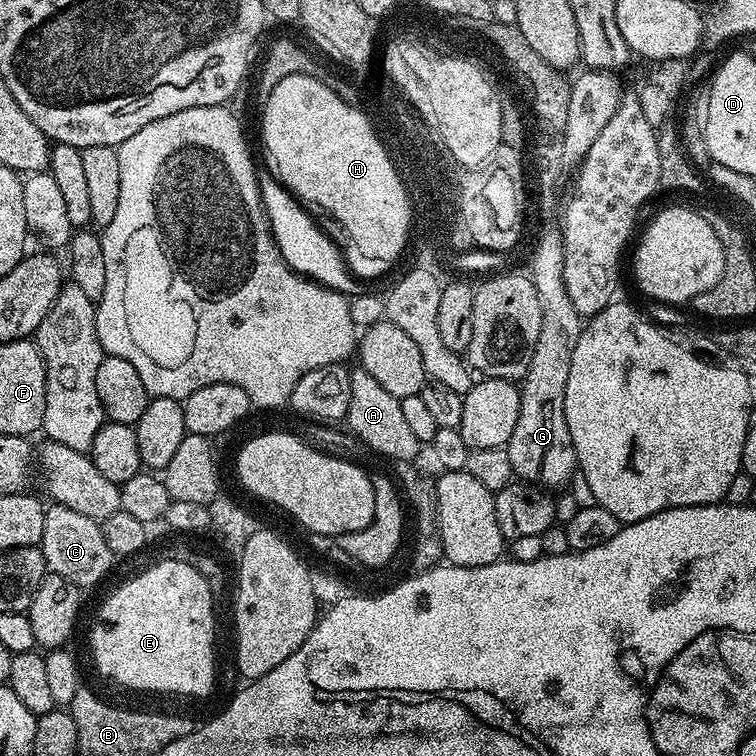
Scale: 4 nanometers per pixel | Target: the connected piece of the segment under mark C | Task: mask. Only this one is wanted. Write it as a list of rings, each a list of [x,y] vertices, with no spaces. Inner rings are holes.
[[[49,503],[44,509],[42,542],[38,546],[48,563],[51,575],[66,578],[81,590],[92,588],[112,568],[114,557],[104,537],[104,529],[94,518],[70,510],[70,506]]]

